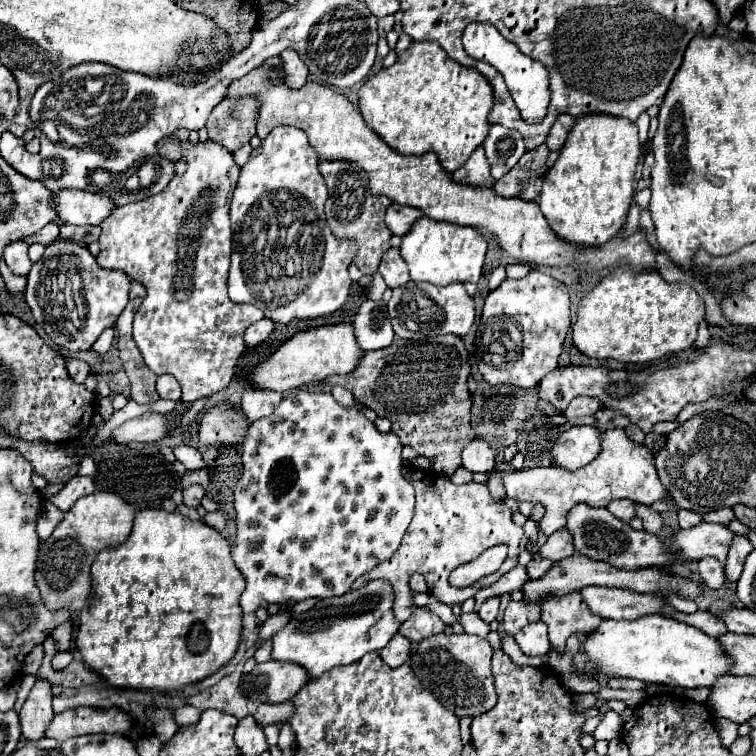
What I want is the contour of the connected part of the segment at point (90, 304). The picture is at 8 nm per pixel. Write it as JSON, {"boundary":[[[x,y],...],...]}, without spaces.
{"boundary":[[[57,242],[45,248],[39,262],[33,264],[27,276],[25,300],[35,322],[59,348],[71,352],[89,350],[105,328],[115,326],[119,314],[129,302],[129,282],[125,272],[99,268],[91,252],[77,244]]]}

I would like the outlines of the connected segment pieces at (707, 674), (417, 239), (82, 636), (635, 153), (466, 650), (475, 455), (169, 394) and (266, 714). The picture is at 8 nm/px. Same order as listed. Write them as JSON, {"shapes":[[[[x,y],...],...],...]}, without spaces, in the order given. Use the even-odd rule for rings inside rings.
{"shapes":[[[[657,614],[655,616],[643,616],[643,618],[633,620],[633,622],[629,622],[629,620],[619,620],[619,622],[617,620],[603,620],[601,626],[585,638],[585,644],[579,644],[577,636],[571,636],[569,642],[567,642],[567,652],[565,654],[551,652],[549,666],[559,670],[559,672],[577,672],[573,668],[573,656],[579,650],[585,650],[585,654],[595,664],[599,664],[601,674],[637,678],[637,680],[651,682],[651,684],[667,684],[667,686],[681,686],[681,688],[713,688],[717,678],[727,676],[731,666],[733,666],[733,660],[727,656],[727,652],[719,644],[719,640],[707,636],[705,632],[701,632],[695,626],[671,620],[667,616],[657,616]]],[[[423,216],[401,240],[401,256],[409,266],[411,280],[431,282],[435,286],[449,286],[453,282],[479,282],[487,240],[475,228],[451,222],[435,222]]],[[[147,508],[147,510],[137,512],[131,536],[125,540],[125,544],[99,552],[91,568],[91,578],[93,578],[93,590],[91,590],[87,604],[83,606],[79,614],[75,646],[81,652],[85,666],[93,670],[97,676],[101,676],[107,684],[121,688],[121,690],[159,690],[159,692],[183,690],[183,686],[187,684],[195,684],[213,676],[221,666],[225,666],[235,656],[239,642],[241,642],[241,628],[243,628],[241,626],[243,612],[239,606],[239,596],[245,590],[245,578],[241,576],[239,568],[235,568],[229,542],[215,528],[203,524],[201,520],[189,520],[181,516],[179,512],[165,512],[163,508]]],[[[601,114],[579,118],[561,148],[555,166],[547,172],[539,196],[539,208],[551,230],[561,240],[581,248],[597,248],[615,238],[623,228],[633,202],[633,180],[639,154],[641,144],[633,122]]],[[[435,634],[421,640],[411,656],[411,668],[421,684],[437,696],[445,708],[463,716],[479,716],[497,704],[497,692],[491,674],[493,648],[485,638],[471,634]]],[[[473,440],[463,450],[463,466],[471,472],[491,472],[495,468],[495,454],[485,440]]],[[[163,374],[157,378],[157,394],[159,398],[169,398],[169,400],[179,400],[181,398],[181,386],[177,380],[169,374]]],[[[283,702],[283,704],[259,704],[257,712],[253,714],[253,718],[257,720],[257,724],[273,724],[275,720],[285,722],[285,718],[289,718],[293,714],[293,704],[291,702]]]]}

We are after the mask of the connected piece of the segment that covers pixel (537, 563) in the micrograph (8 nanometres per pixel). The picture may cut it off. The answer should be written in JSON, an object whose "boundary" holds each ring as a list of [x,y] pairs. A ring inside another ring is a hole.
{"boundary":[[[531,560],[529,564],[527,564],[527,576],[529,578],[539,578],[539,576],[545,576],[545,572],[551,568],[551,560]]]}

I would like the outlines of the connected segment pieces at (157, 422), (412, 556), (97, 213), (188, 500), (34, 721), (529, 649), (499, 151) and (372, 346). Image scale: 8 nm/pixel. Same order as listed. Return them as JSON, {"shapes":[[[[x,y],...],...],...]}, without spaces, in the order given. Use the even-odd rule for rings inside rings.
{"shapes":[[[[147,412],[133,420],[123,422],[111,432],[111,440],[117,444],[131,444],[131,442],[155,442],[169,432],[169,424],[165,416]]],[[[411,466],[405,468],[405,478],[415,486],[417,506],[415,506],[413,522],[409,524],[409,530],[403,536],[401,548],[389,560],[385,560],[383,564],[379,564],[377,568],[373,568],[371,572],[367,572],[365,576],[361,576],[353,582],[353,588],[361,588],[363,584],[377,580],[377,578],[389,580],[395,590],[393,612],[399,622],[405,622],[417,608],[413,604],[413,592],[409,588],[411,574],[415,574],[415,572],[423,574],[431,588],[431,594],[435,598],[439,598],[441,602],[445,602],[449,606],[463,604],[467,598],[473,598],[477,594],[477,590],[497,582],[497,578],[501,578],[505,572],[509,572],[517,564],[519,540],[523,538],[523,528],[513,524],[513,520],[511,520],[509,504],[503,500],[493,500],[487,486],[477,484],[477,482],[457,486],[445,476],[437,476],[435,472],[423,472],[423,470],[411,468]],[[497,544],[509,546],[509,556],[495,574],[485,576],[467,588],[455,588],[449,584],[449,574],[457,566],[477,560],[487,548],[497,546]]],[[[61,190],[55,194],[55,208],[59,212],[59,220],[65,224],[99,226],[117,206],[105,192]]],[[[191,486],[191,488],[183,490],[183,498],[185,498],[183,502],[185,502],[185,506],[191,506],[191,508],[197,508],[201,504],[203,496],[205,496],[205,492],[201,486]]],[[[37,680],[33,690],[29,692],[29,698],[25,700],[19,720],[21,720],[21,730],[23,738],[29,742],[37,742],[45,736],[45,730],[49,722],[53,720],[53,710],[51,710],[51,684],[47,680]]],[[[533,622],[521,628],[521,632],[515,634],[515,640],[523,654],[527,656],[545,656],[551,650],[549,638],[547,638],[547,628],[543,622]]],[[[493,124],[483,142],[487,160],[491,162],[491,176],[495,180],[503,178],[527,152],[521,134],[511,128],[501,128],[501,124]]],[[[365,300],[355,314],[353,330],[357,334],[357,346],[363,352],[383,350],[393,342],[393,328],[383,300]]]]}

